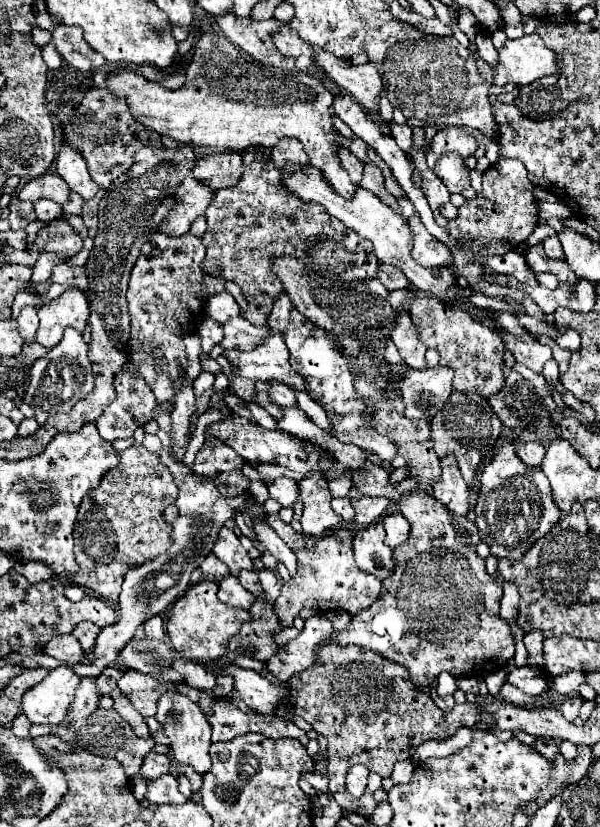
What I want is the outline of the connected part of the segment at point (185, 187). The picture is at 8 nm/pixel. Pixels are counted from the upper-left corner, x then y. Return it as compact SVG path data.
M187 177L175 193L179 197L179 203L175 209L169 211L167 219L161 223L159 229L165 231L167 235L179 237L189 231L189 225L199 215L203 215L203 211L209 207L209 201L215 197L215 191L203 181Z

